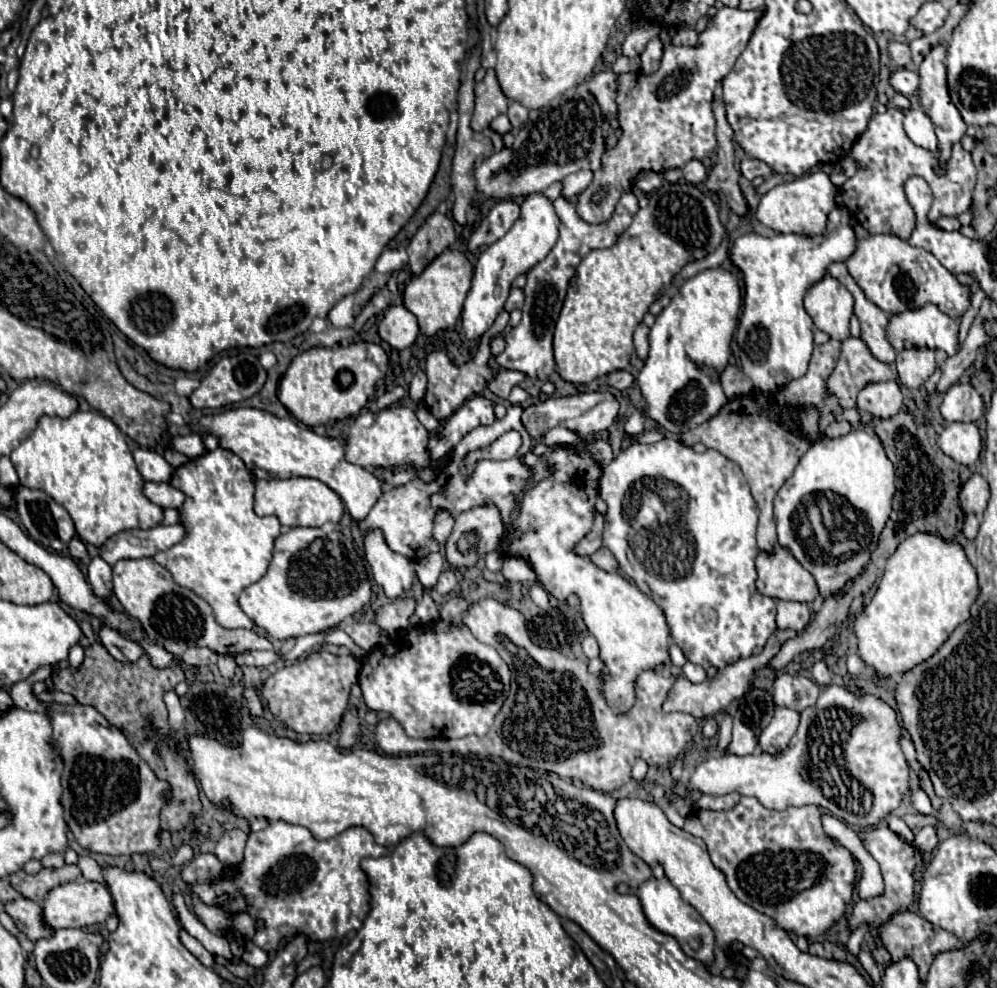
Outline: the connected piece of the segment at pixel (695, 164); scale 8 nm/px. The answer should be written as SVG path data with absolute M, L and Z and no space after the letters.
M689 160L685 166L683 166L683 178L689 182L689 184L701 184L705 178L707 178L707 168L701 160Z

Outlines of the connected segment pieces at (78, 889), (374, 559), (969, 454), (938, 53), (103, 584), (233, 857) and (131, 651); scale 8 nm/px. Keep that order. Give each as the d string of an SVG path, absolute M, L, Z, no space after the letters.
M75 880L61 884L53 888L43 900L41 900L41 920L47 928L59 930L59 928L87 928L93 924L103 924L105 918L115 910L113 898L109 890L103 884L89 882L89 880Z
M371 528L363 534L363 550L367 562L371 564L373 578L385 590L387 598L399 598L411 588L415 576L413 560L393 552L385 544L379 528Z
M953 422L937 438L939 448L955 462L971 466L981 456L981 434L975 422Z
M935 46L929 56L925 56L923 64L919 66L919 104L923 108L923 112L929 116L929 120L933 122L933 128L935 128L935 134L937 134L937 160L939 164L935 166L935 174L941 176L945 172L945 164L951 156L951 148L953 144L961 142L961 138L965 136L965 122L959 114L959 110L955 108L955 104L951 102L949 98L949 90L947 90L947 80L945 80L945 48L943 46Z
M95 556L91 558L89 562L89 568L87 568L87 580L93 588L93 592L105 600L109 600L111 592L113 592L113 584L111 584L111 566L101 558L101 556Z
M229 830L221 836L215 848L215 856L225 866L237 866L243 860L243 848L247 842L247 832L243 830Z
M103 626L101 632L101 642L103 646L107 648L107 652L115 658L115 660L121 660L121 662L133 662L133 660L139 660L141 656L141 648L131 642L131 640L125 640L123 636L119 636L115 630Z

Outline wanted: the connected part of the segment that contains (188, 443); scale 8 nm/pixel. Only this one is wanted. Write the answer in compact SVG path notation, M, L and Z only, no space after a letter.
M187 434L187 436L175 436L169 442L171 450L177 450L185 454L187 458L197 458L203 454L203 440L199 434Z

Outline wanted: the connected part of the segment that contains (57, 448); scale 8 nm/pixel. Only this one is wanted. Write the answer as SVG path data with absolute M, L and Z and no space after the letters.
M77 410L71 418L49 418L43 416L35 432L13 450L13 464L19 474L19 482L27 488L45 490L57 504L61 504L75 522L77 534L83 542L91 542L101 548L105 540L121 530L133 528L155 528L163 522L163 508L157 508L143 492L143 476L139 474L133 454L129 450L125 434L97 410Z

